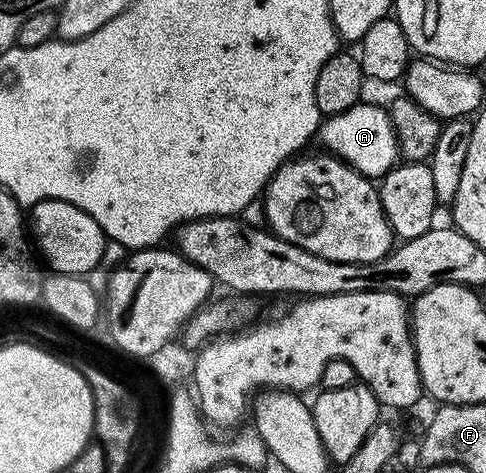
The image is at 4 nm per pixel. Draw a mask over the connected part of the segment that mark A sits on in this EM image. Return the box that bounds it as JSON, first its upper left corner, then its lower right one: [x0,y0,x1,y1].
[317,100,400,180]

